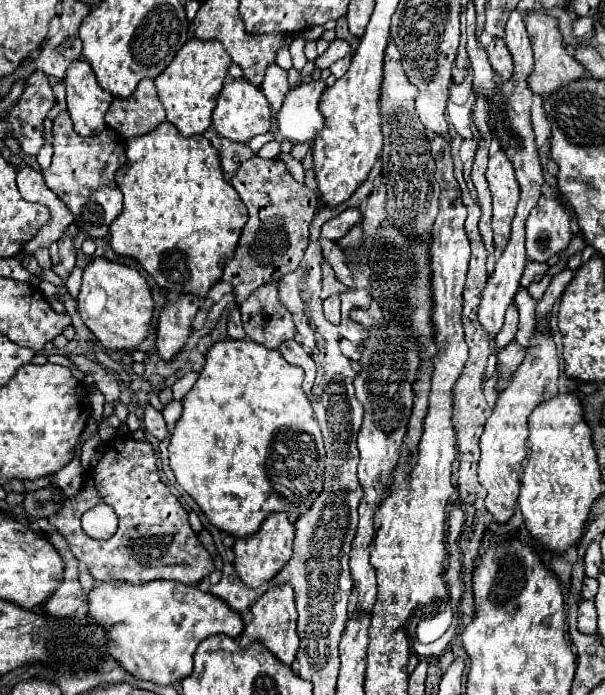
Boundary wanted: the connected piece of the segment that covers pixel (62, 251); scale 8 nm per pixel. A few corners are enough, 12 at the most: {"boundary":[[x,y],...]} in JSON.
{"boundary":[[70,227],[60,241],[50,245],[52,271],[68,279],[76,265]]}

